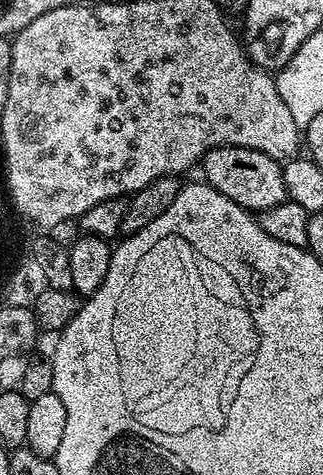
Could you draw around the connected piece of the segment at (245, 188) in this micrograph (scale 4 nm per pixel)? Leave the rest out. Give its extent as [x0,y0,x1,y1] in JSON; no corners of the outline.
[202,147,288,213]

